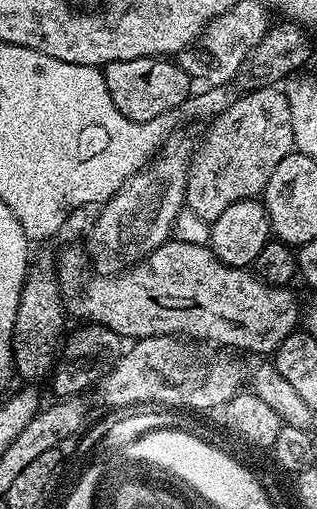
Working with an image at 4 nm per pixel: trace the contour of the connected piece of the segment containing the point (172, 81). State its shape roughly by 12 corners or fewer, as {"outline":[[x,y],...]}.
{"outline":[[170,57],[104,68],[116,109],[152,121],[192,93]]}

